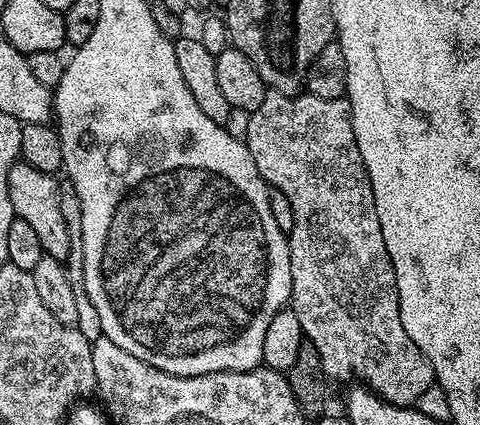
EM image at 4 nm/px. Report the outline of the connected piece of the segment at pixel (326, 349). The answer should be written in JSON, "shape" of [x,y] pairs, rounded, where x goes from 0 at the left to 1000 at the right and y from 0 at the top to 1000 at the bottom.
{"shape":[[[556,212],[542,256],[521,264],[517,313],[508,334],[525,360],[525,379],[533,379],[533,398],[542,398],[546,424],[565,442],[588,449],[606,475],[615,527],[600,551],[604,621],[608,624],[604,713],[617,746],[625,746],[635,805],[648,807],[658,821],[658,831],[667,831],[667,849],[675,859],[681,885],[690,894],[738,892],[729,896],[744,896],[752,908],[771,913],[800,946],[827,958],[869,951],[875,925],[883,925],[883,915],[906,908],[904,871],[892,840],[883,840],[883,831],[875,831],[867,802],[858,802],[858,793],[850,793],[848,779],[842,776],[842,755],[833,755],[833,699],[825,680],[825,642],[817,633],[817,614],[808,605],[808,586],[800,576],[800,548],[792,548],[792,511],[783,511],[783,464],[775,464],[775,426],[767,416],[767,398],[758,398],[758,369],[750,369],[750,351],[742,341],[742,313],[733,304],[729,282],[729,235],[719,228],[677,233],[644,219],[608,226],[581,214]]]}

